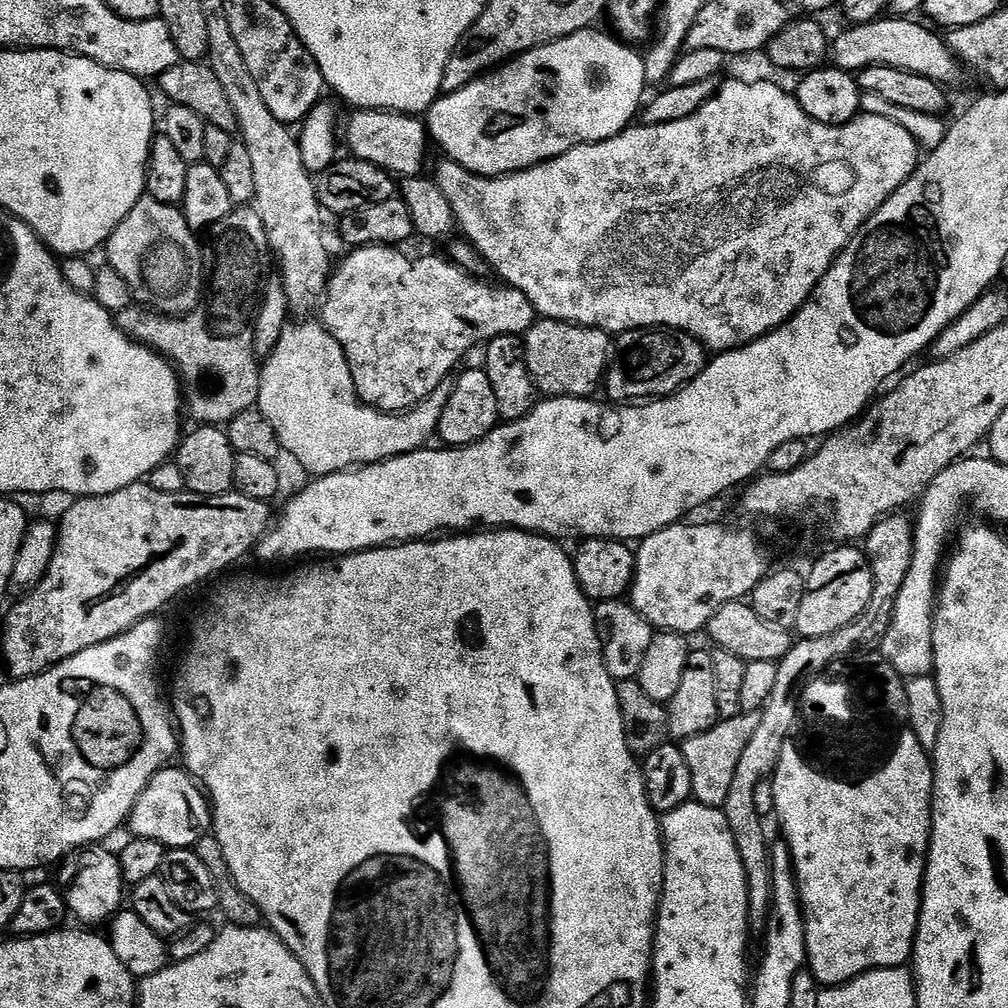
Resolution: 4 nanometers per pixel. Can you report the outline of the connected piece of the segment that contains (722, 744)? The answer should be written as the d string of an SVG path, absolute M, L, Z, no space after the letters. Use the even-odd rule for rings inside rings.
M741 712L740 715L721 720L710 730L694 734L694 738L683 741L686 766L690 766L692 800L711 808L723 809L726 794L730 794L730 785L734 782L734 770L738 770L738 761L758 727L759 712Z

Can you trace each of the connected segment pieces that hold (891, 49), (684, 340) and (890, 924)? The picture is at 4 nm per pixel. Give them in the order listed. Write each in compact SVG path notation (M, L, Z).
M881 18L845 27L845 32L831 37L831 67L859 74L864 68L894 66L898 70L910 70L910 74L922 74L941 86L958 83L962 65L948 49L945 39L931 27L916 22L912 18Z
M632 328L615 337L602 388L608 391L607 399L612 402L647 402L671 396L684 385L691 384L709 359L704 345L684 332L667 328Z
M904 736L904 741L900 742L900 752L896 752L896 760L892 760L892 764L888 764L888 769L881 776L876 776L876 780L871 780L870 783L864 784L864 788L843 788L840 784L828 784L828 780L820 780L820 776L812 776L812 772L808 772L808 768L804 768L804 764L800 764L800 760L796 760L797 754L798 747L795 743L789 742L785 744L776 763L776 770L772 773L770 779L774 790L774 806L776 807L774 816L775 819L780 819L780 828L784 831L782 840L788 846L788 853L792 855L792 871L796 874L796 890L800 894L800 904L804 907L804 933L806 934L806 950L808 951L807 971L811 972L817 985L835 986L850 982L855 976L860 976L863 972L869 972L875 968L905 967L911 961L912 943L916 940L916 927L920 921L920 898L924 891L924 870L928 867L928 843L932 840L932 758L930 753L924 749L922 742L918 742L916 736Z

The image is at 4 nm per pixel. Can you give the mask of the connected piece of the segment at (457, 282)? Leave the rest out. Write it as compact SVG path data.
M392 246L349 251L349 256L341 264L339 261L333 271L322 301L322 323L346 354L356 393L371 408L389 414L407 412L423 402L457 371L456 363L479 340L487 342L495 336L523 337L524 324L528 324L528 320L536 323L538 319L534 306L528 308L530 298L526 298L522 290L475 284L469 273L448 258L439 260L436 256L420 256L411 260L400 252L403 251Z

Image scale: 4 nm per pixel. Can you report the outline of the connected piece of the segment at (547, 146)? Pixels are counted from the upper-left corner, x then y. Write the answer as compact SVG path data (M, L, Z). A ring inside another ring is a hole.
M595 27L583 28L581 32L570 34L552 44L543 44L529 52L522 52L519 56L499 65L483 78L470 82L462 90L441 95L440 99L433 102L432 107L426 113L426 127L431 143L435 147L437 144L444 151L441 153L447 159L458 162L458 166L462 166L474 174L479 176L508 176L512 172L521 172L527 168L533 168L535 164L545 164L547 160L553 160L562 154L566 154L566 150L571 148L577 148L583 144L597 144L603 140L614 138L618 133L623 132L635 121L632 120L635 116L637 119L642 108L642 101L645 99L644 57L635 47L625 44L623 40L615 35L609 34L607 31L605 31L606 33L596 31Z

